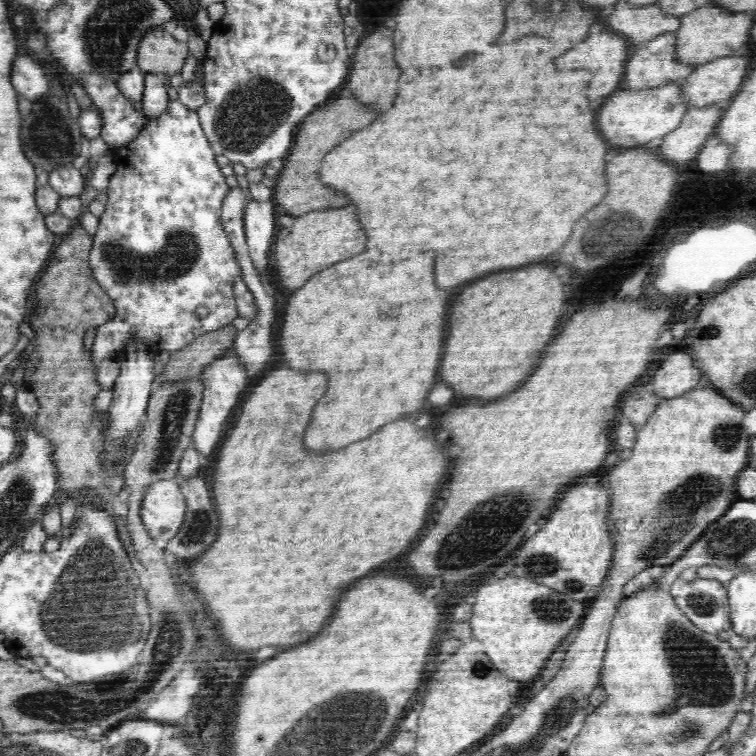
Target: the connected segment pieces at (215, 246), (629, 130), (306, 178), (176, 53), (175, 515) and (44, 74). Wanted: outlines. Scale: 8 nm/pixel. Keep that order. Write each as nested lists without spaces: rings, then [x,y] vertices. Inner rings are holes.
[[[170,100],[168,108],[160,116],[149,118],[146,126],[140,130],[140,134],[132,142],[115,148],[114,152],[115,158],[122,159],[125,165],[124,167],[118,166],[117,172],[110,178],[107,190],[109,201],[105,206],[105,212],[99,217],[98,230],[93,236],[93,245],[89,252],[89,264],[93,277],[108,293],[108,297],[112,299],[112,303],[116,307],[116,314],[112,320],[104,321],[104,324],[96,327],[96,340],[93,344],[94,350],[92,350],[92,359],[96,363],[103,363],[103,360],[110,355],[120,359],[121,353],[128,348],[129,341],[145,342],[145,346],[154,354],[158,354],[160,351],[172,354],[174,351],[186,348],[194,340],[198,340],[200,336],[204,336],[205,332],[230,325],[238,315],[236,297],[232,288],[234,288],[235,281],[240,279],[241,266],[240,262],[236,260],[235,249],[232,248],[232,241],[229,240],[222,222],[222,206],[230,192],[230,186],[226,183],[226,177],[222,175],[220,166],[216,163],[217,154],[212,150],[208,137],[202,130],[197,111],[184,106],[179,100]],[[198,306],[208,308],[208,314],[204,318],[196,315]]]
[[[672,81],[657,87],[644,89],[622,89],[611,93],[608,102],[600,110],[600,128],[608,132],[608,140],[612,144],[624,145],[624,148],[638,147],[652,142],[656,138],[663,138],[672,129],[678,128],[686,115],[688,97],[684,97],[682,82]]]
[[[346,88],[335,92],[326,103],[322,104],[308,120],[304,120],[300,132],[297,131],[296,142],[292,144],[292,150],[284,161],[284,168],[275,180],[272,202],[278,206],[279,215],[293,215],[300,218],[308,212],[320,212],[324,209],[338,209],[338,204],[348,204],[348,196],[326,186],[320,179],[320,162],[328,156],[328,153],[336,148],[346,136],[352,136],[356,128],[364,128],[368,120],[376,118],[376,106],[372,103],[360,101],[352,88]]]
[[[155,27],[140,40],[137,66],[144,74],[174,76],[182,71],[188,56],[188,43],[178,41],[164,27]]]
[[[164,480],[146,489],[140,518],[153,539],[169,541],[178,534],[186,512],[186,499],[181,488],[170,480]]]
[[[28,55],[16,60],[16,68],[12,68],[12,84],[16,84],[16,90],[26,100],[42,99],[50,92],[48,72]]]

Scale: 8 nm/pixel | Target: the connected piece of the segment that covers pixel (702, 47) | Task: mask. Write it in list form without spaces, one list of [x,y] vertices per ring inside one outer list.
[[[708,2],[681,18],[680,26],[676,30],[676,59],[680,63],[698,66],[713,61],[718,57],[731,55],[750,38],[750,30],[754,26],[754,16],[746,11],[728,11],[714,2]]]

